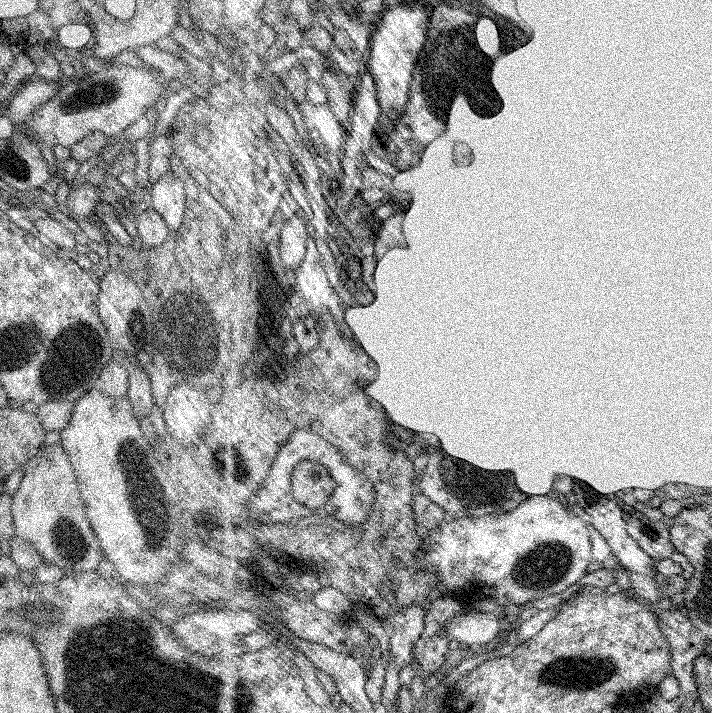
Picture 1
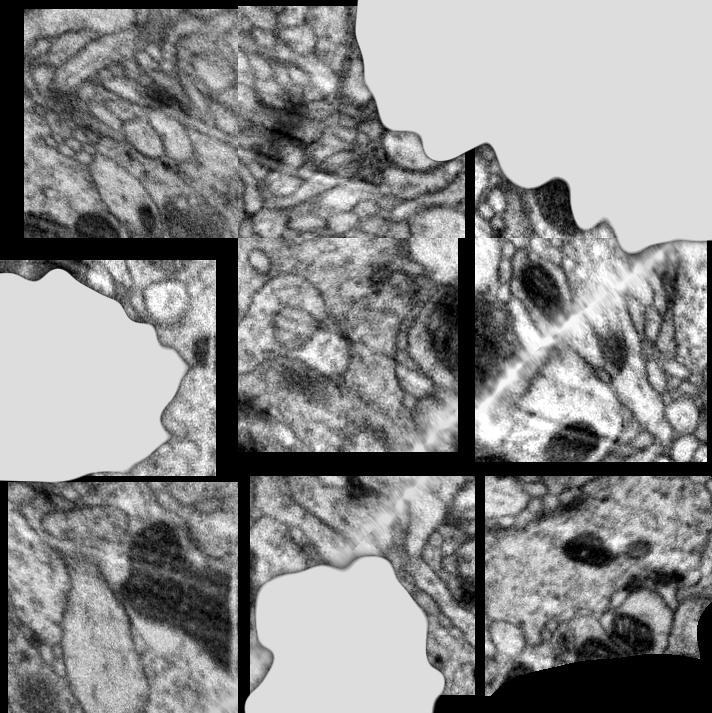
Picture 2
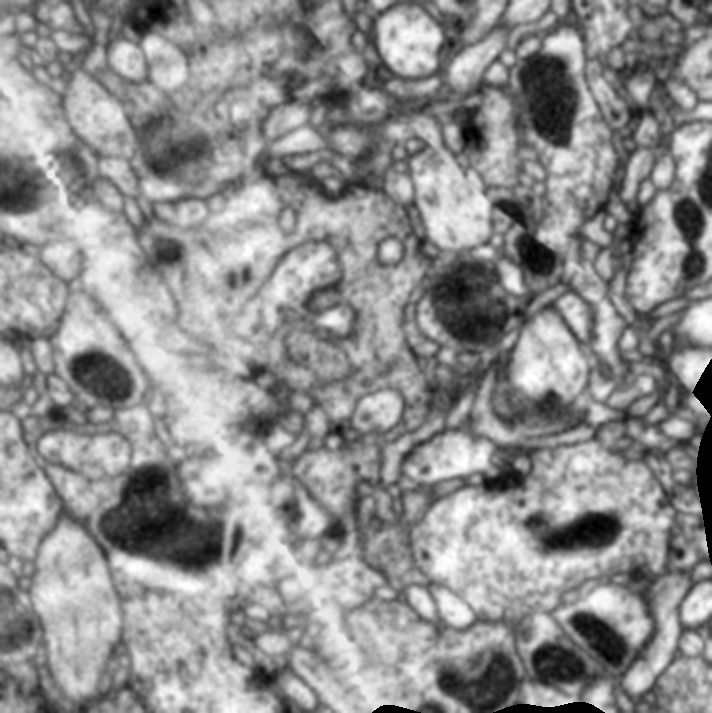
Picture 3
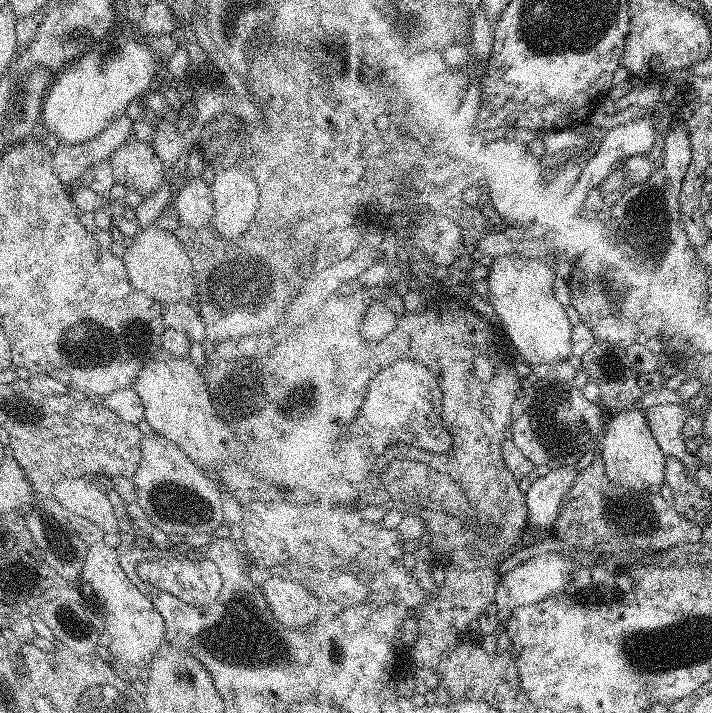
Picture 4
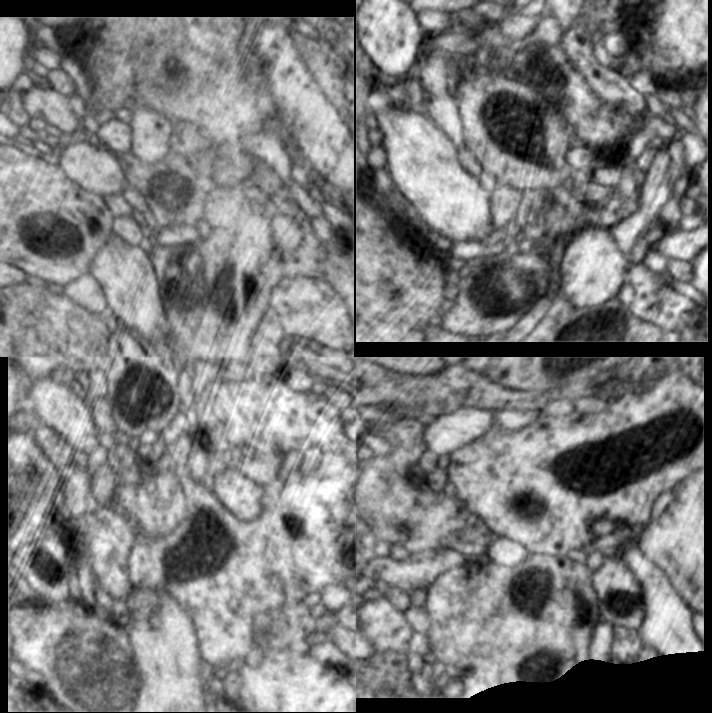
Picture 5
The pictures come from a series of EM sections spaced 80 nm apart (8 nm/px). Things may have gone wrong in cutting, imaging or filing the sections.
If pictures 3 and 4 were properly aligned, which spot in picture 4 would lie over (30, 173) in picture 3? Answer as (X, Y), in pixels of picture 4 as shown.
(88, 335)

